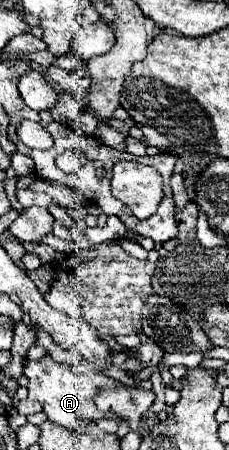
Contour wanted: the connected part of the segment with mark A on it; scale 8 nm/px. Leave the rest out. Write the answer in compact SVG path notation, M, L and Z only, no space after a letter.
M45 356L41 362L29 362L29 366L25 366L23 372L29 378L29 384L27 384L29 398L41 402L43 412L51 422L57 422L69 430L81 432L81 430L87 430L91 422L97 422L103 418L119 420L115 414L101 414L95 408L93 396L97 394L97 388L89 386L89 378L97 378L97 374L79 374L73 368L65 368L65 364L55 362L51 356Z

